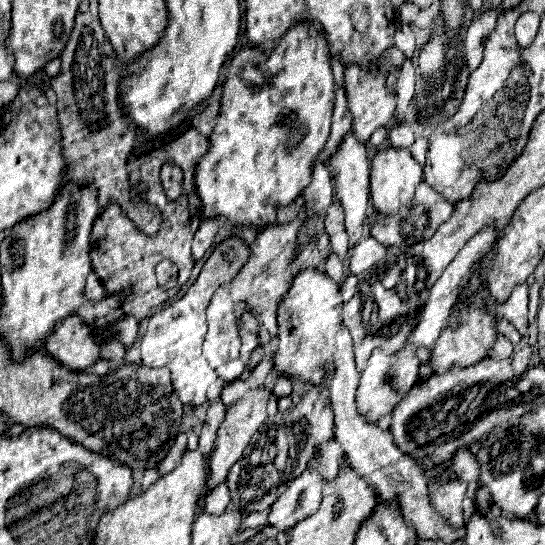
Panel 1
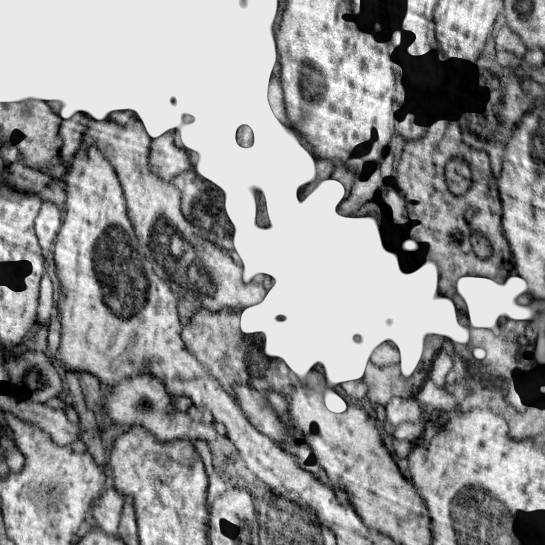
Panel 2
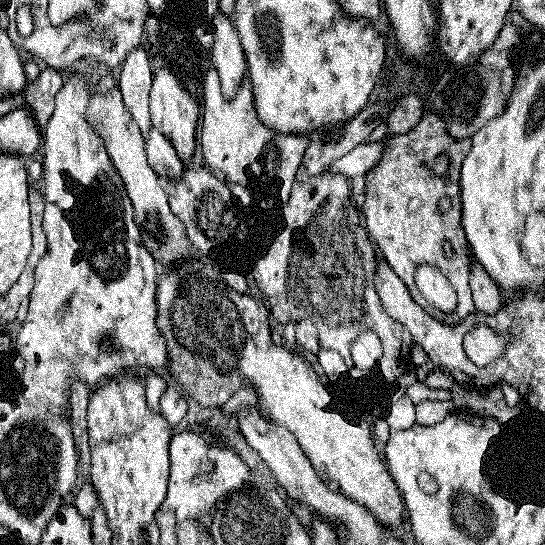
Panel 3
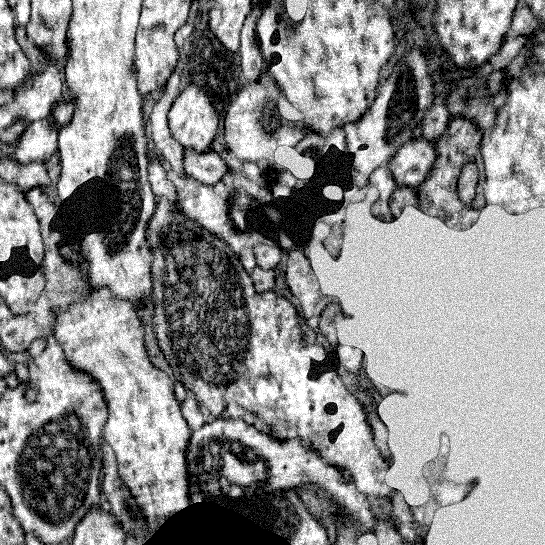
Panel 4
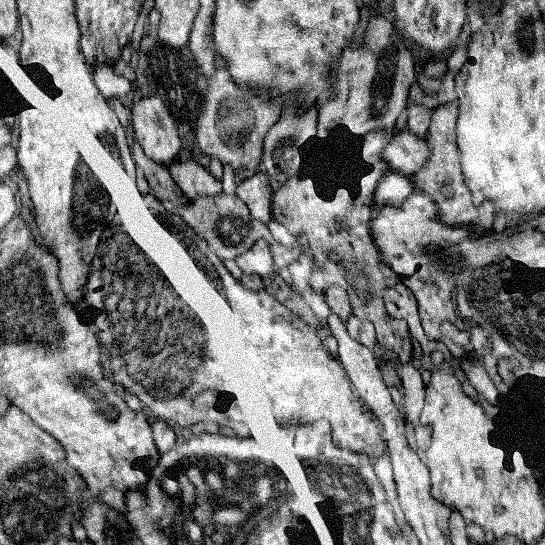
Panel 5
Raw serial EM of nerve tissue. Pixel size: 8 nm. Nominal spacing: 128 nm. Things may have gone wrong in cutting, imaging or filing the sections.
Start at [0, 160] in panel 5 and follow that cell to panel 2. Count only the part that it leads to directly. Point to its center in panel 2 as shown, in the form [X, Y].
[28, 179]

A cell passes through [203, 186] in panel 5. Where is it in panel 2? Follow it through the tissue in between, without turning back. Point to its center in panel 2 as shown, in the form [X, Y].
[166, 160]

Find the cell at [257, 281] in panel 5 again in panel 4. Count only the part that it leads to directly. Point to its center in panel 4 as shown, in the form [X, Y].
[263, 281]

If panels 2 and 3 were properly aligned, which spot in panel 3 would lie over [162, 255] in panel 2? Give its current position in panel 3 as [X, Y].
[143, 232]

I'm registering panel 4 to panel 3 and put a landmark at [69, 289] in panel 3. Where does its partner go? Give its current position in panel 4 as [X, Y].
[79, 303]

